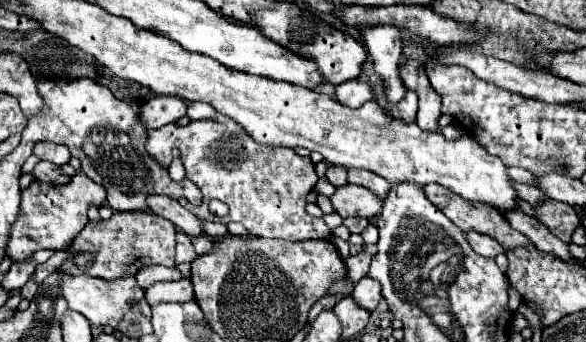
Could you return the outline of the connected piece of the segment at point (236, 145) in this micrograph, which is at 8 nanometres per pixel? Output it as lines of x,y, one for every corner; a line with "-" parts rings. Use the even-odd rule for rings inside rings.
215,115
215,119
203,119
203,121
191,121
185,127
179,125
167,125
161,129
153,129
149,131
149,139
147,139
147,151
159,161
163,163
163,167
169,167
171,163
171,149
177,147
181,151
181,161
185,165
187,171
187,179
191,179
203,193
203,201
201,205
191,205
189,201
179,201
183,207
187,207
189,211
193,211
195,215
199,215
205,221
219,221
223,225
227,225
229,221
237,221
241,225
247,227
247,231
255,237
279,237
285,241
303,241
303,239
329,239
331,237
331,229
327,227
325,221
311,217
305,211
307,205
307,193
315,187
317,183
317,173
315,173
315,165
311,163
309,157
301,157
297,155
293,149
289,147
267,147
267,145
259,145
257,141
253,141
243,127
239,127
239,123
227,119
225,115
-
219,199
229,207
229,213
223,217
217,217
209,213
209,201

